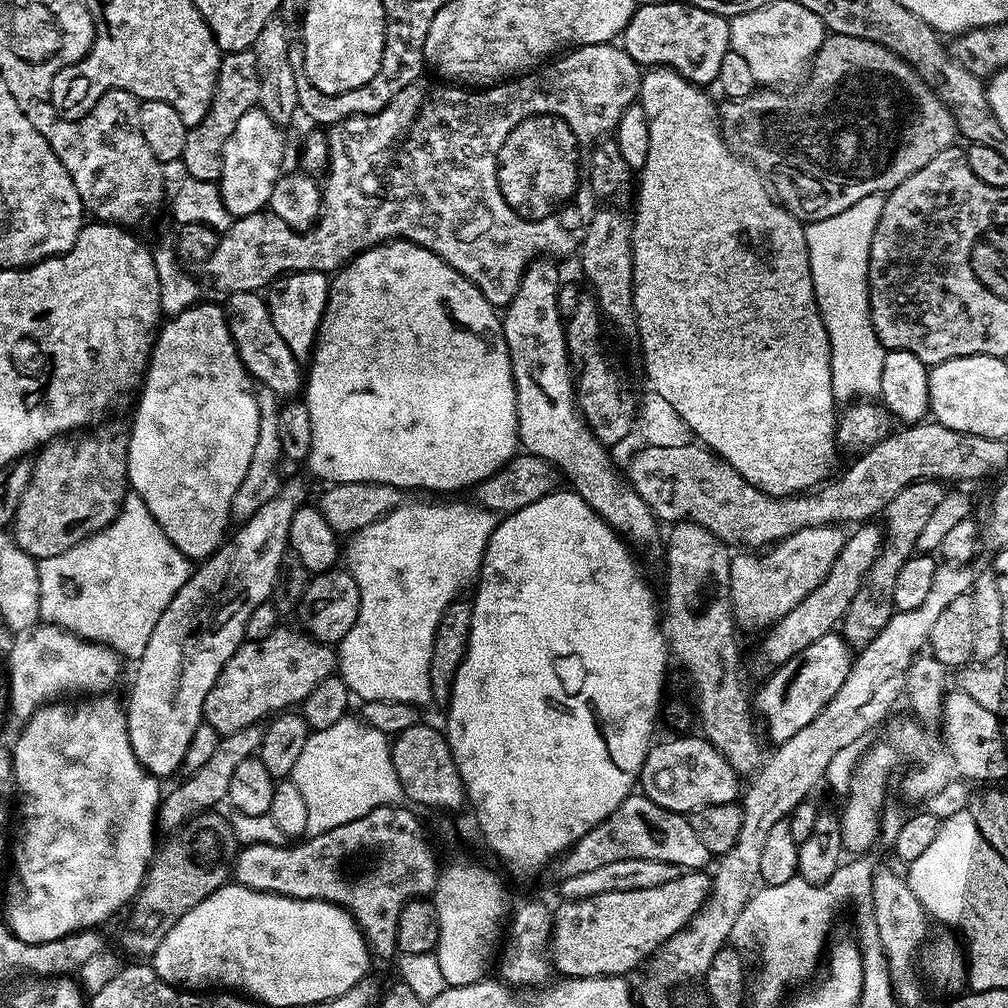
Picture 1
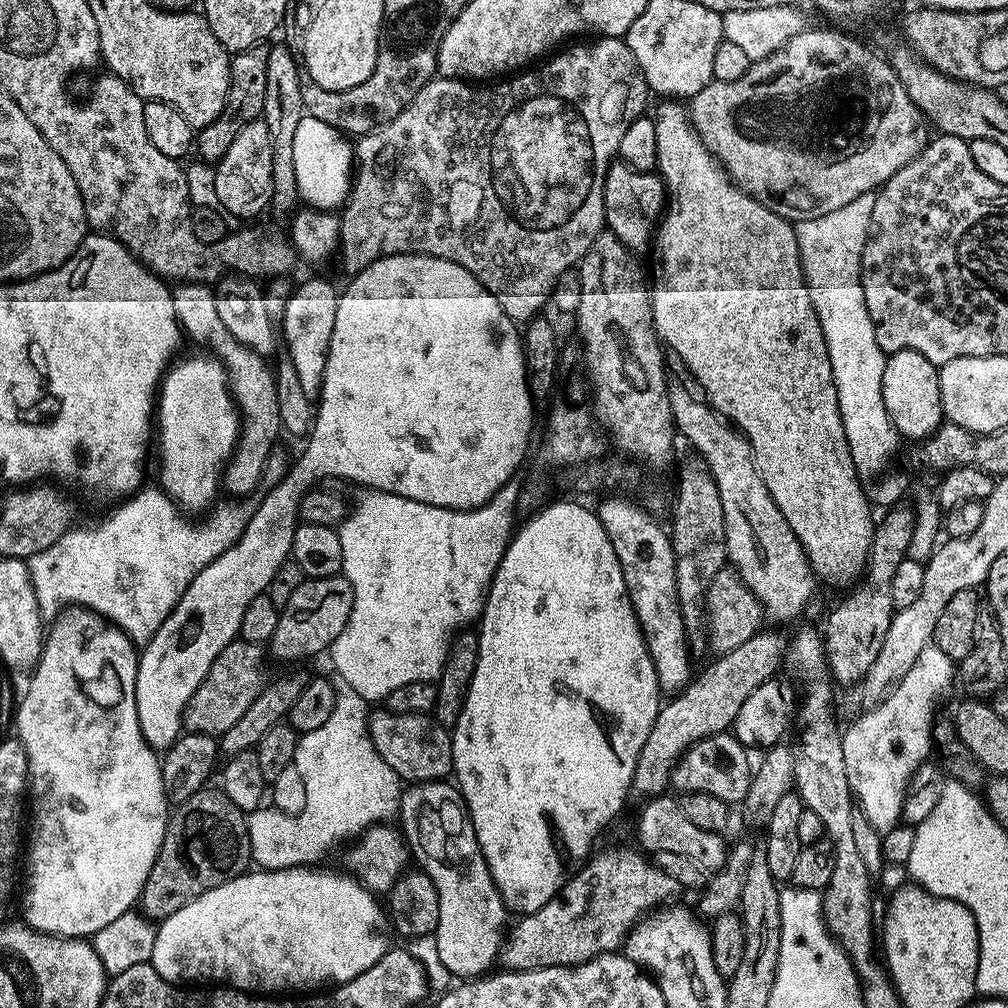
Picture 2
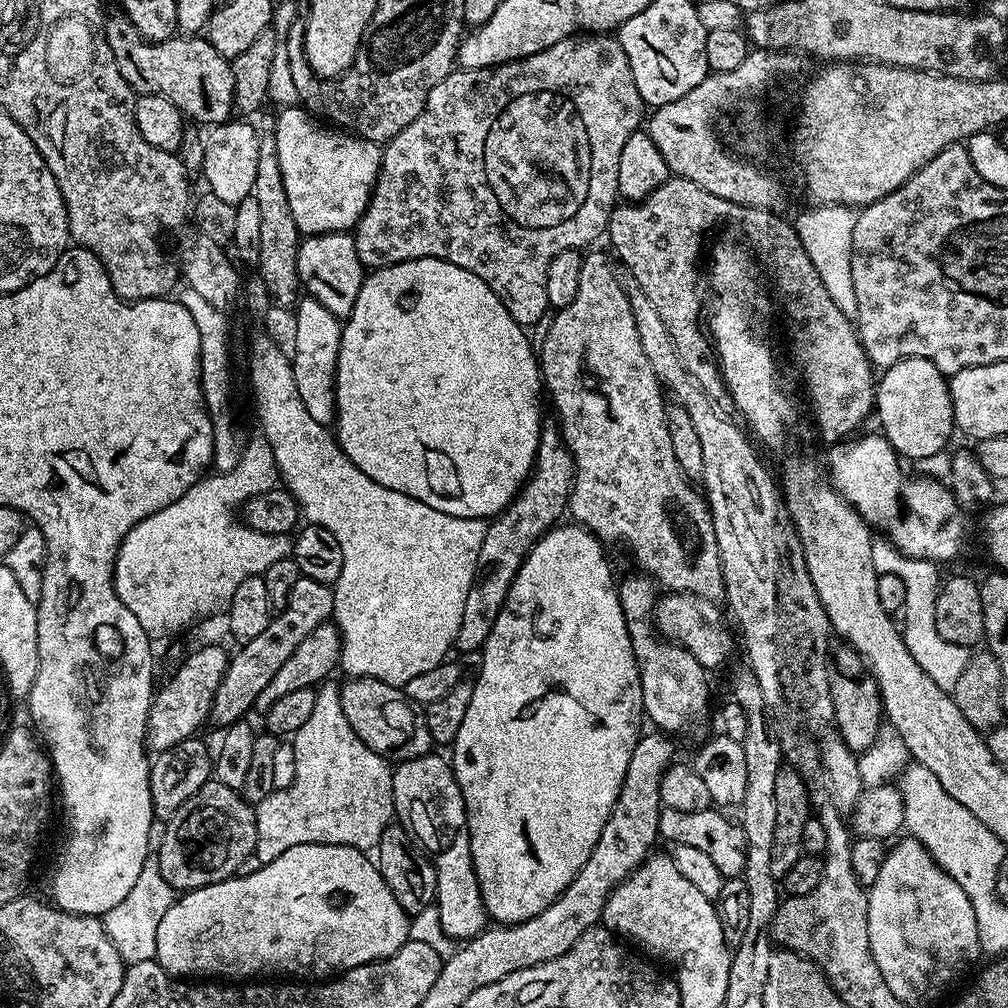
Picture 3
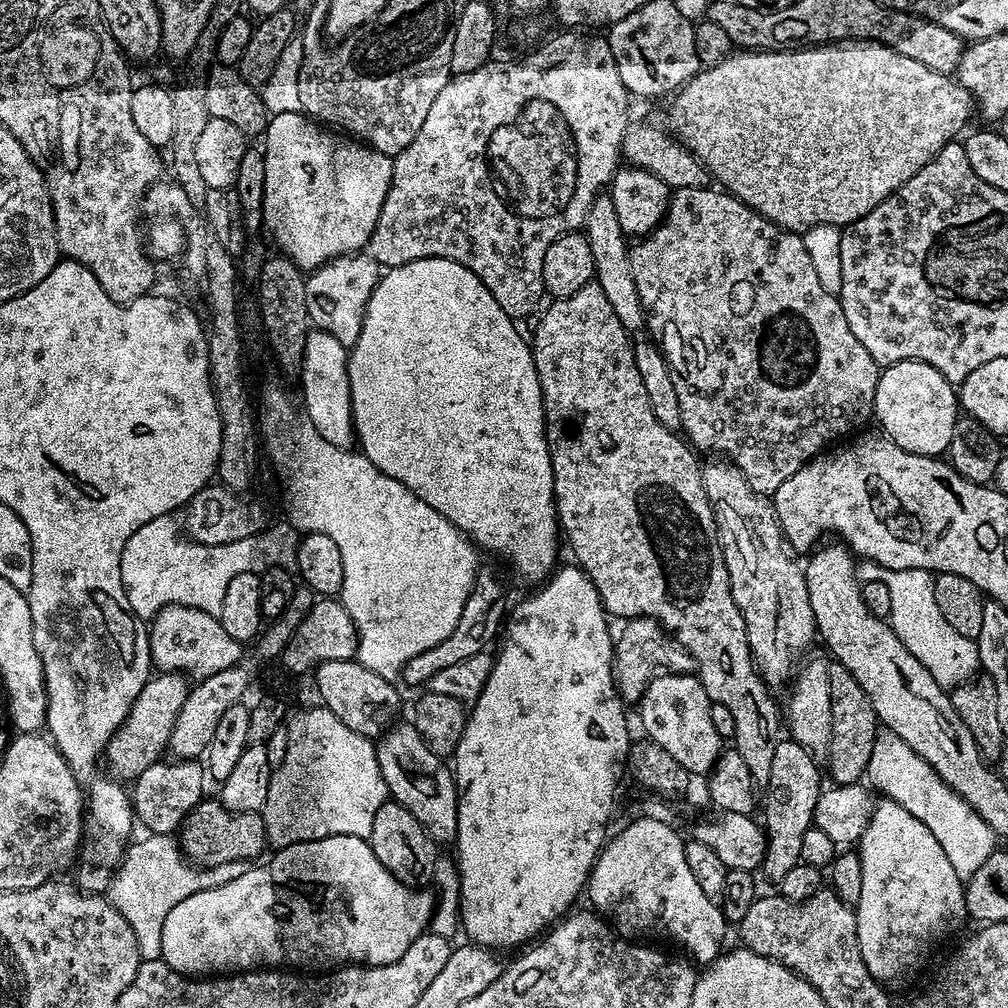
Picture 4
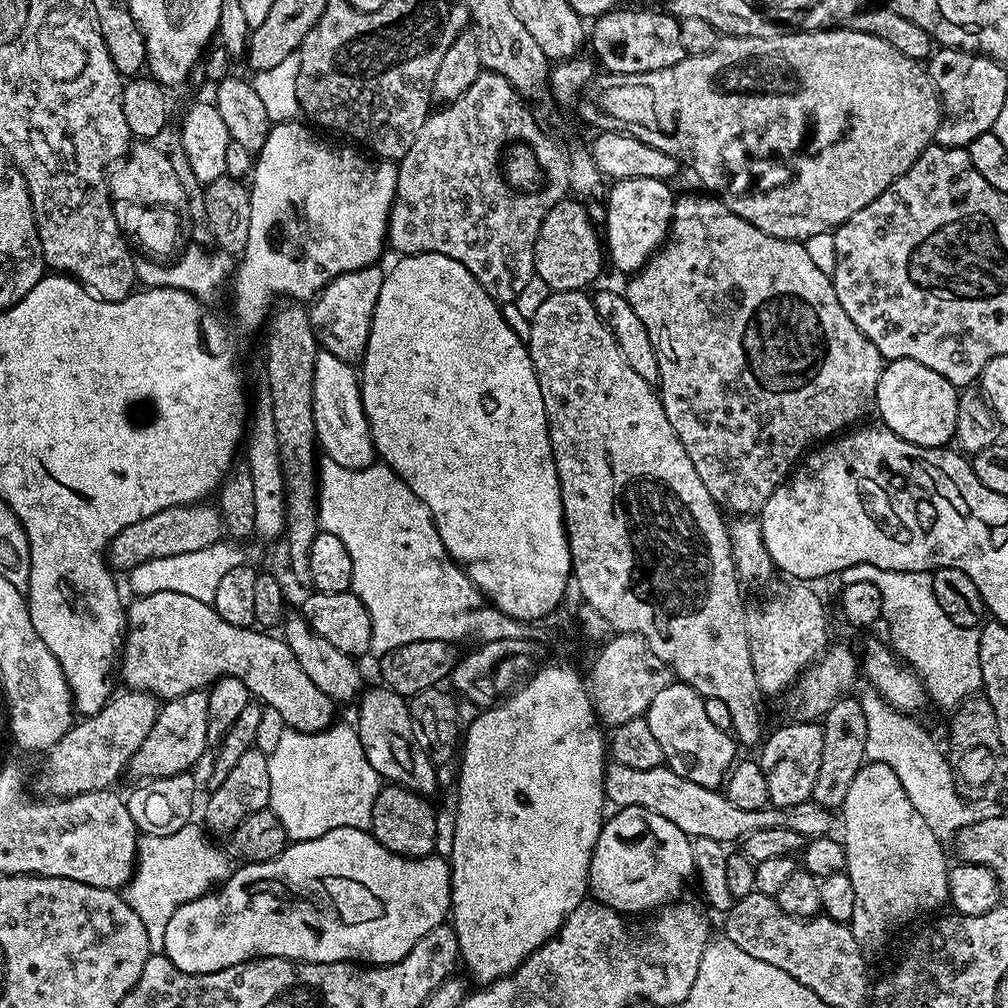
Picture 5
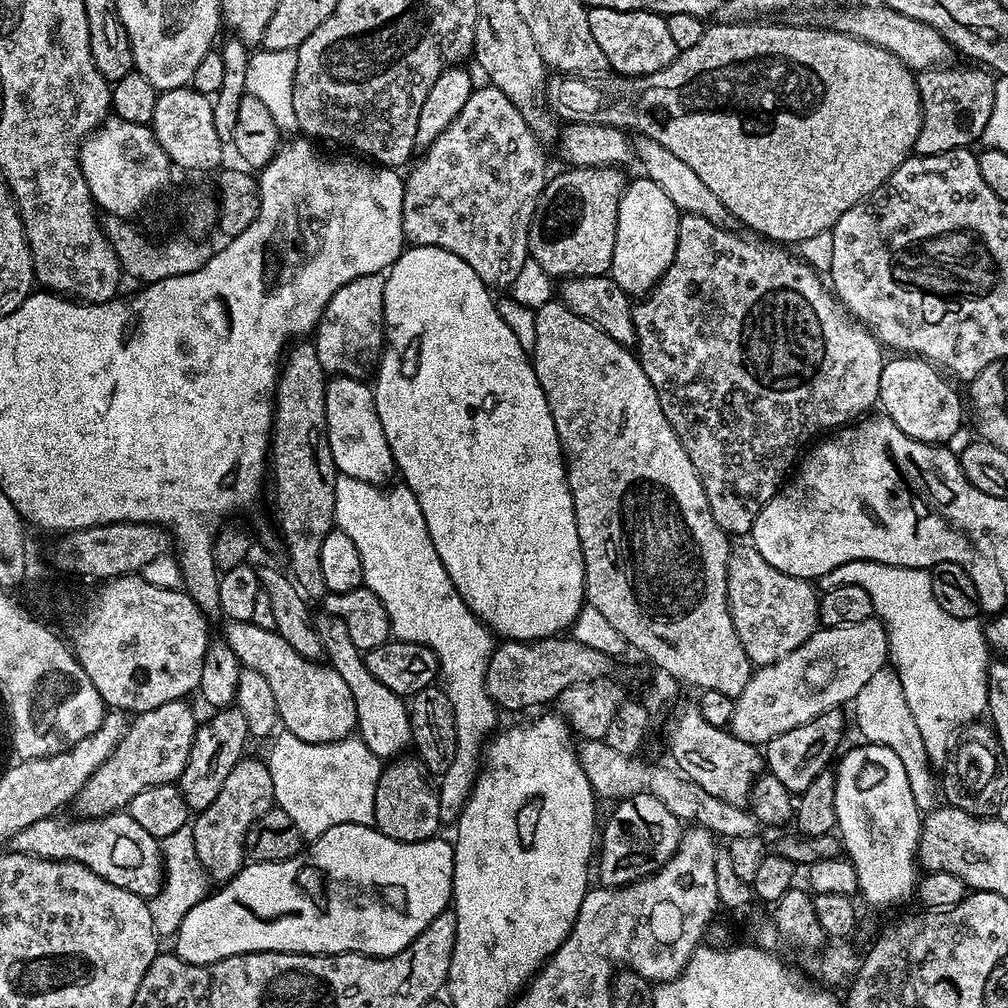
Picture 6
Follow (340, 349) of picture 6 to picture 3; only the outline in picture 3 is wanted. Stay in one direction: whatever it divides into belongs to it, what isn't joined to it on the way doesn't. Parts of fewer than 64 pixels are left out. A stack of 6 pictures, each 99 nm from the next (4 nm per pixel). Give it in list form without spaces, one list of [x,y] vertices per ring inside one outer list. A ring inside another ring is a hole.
[[[324,232],[321,236],[304,236],[298,250],[298,270],[303,291],[311,299],[322,302],[330,314],[346,318],[358,302],[366,269],[358,258],[356,237],[348,232]]]

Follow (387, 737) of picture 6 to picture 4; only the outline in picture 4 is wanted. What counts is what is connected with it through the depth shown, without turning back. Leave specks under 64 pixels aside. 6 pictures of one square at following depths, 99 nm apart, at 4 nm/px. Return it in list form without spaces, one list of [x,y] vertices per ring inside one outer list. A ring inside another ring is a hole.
[[[411,722],[400,723],[393,723],[388,731],[379,737],[376,744],[378,766],[382,770],[382,778],[388,787],[388,795],[397,804],[406,806],[406,810],[410,810],[410,814],[414,814],[414,818],[418,818],[418,822],[422,822],[422,826],[432,835],[433,840],[437,842],[455,841],[458,818],[456,817],[456,777],[453,769],[449,765],[447,768],[444,765],[447,763],[442,757],[434,754],[430,750],[430,746],[426,746],[426,742],[422,742],[415,724]]]

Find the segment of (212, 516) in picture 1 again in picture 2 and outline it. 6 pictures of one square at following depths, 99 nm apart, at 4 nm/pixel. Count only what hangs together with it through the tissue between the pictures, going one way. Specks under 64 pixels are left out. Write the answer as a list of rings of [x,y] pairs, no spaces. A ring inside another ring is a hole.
[[[208,354],[203,355],[204,356],[188,356],[185,360],[183,360],[183,358],[177,359],[175,363],[169,367],[168,371],[164,374],[164,379],[160,382],[158,403],[154,409],[154,424],[158,429],[158,440],[160,436],[160,481],[158,481],[158,484],[170,499],[184,508],[190,504],[200,504],[215,498],[216,487],[218,490],[222,484],[222,469],[231,459],[236,449],[237,440],[241,434],[241,416],[237,409],[236,402],[233,400],[232,394],[228,389],[226,373],[219,360]]]

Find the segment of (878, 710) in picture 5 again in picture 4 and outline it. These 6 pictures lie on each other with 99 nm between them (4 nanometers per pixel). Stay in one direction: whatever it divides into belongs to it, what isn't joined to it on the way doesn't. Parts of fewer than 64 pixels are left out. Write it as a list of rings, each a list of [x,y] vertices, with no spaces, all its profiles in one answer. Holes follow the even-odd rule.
[[[887,730],[877,731],[866,780],[873,789],[881,788],[887,799],[910,810],[910,814],[914,814],[914,818],[918,818],[918,822],[922,822],[922,826],[926,826],[926,830],[938,838],[938,846],[942,846],[946,858],[950,858],[950,866],[954,866],[961,878],[972,876],[974,870],[978,870],[978,866],[982,866],[982,862],[997,851],[998,837],[992,827],[953,788],[946,786],[936,771],[918,754],[914,754],[914,750],[910,750],[910,746],[906,746],[898,734]]]

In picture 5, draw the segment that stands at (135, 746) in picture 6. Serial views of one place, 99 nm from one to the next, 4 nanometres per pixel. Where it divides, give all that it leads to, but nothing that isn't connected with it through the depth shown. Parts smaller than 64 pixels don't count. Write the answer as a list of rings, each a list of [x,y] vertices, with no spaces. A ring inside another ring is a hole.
[[[207,691],[187,692],[159,705],[154,726],[150,726],[146,742],[138,746],[134,758],[128,763],[127,771],[141,776],[139,779],[144,782],[182,774],[192,770],[199,762],[204,748],[208,747]]]

